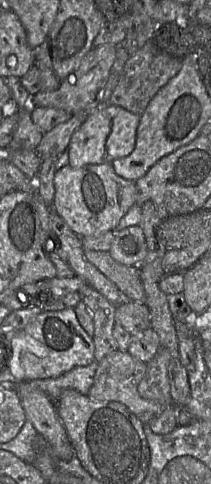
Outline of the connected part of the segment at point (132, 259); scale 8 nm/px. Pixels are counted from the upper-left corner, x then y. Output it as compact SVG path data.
M131 226L114 232L110 256L126 266L139 266L146 260L148 250L143 230L140 226Z

